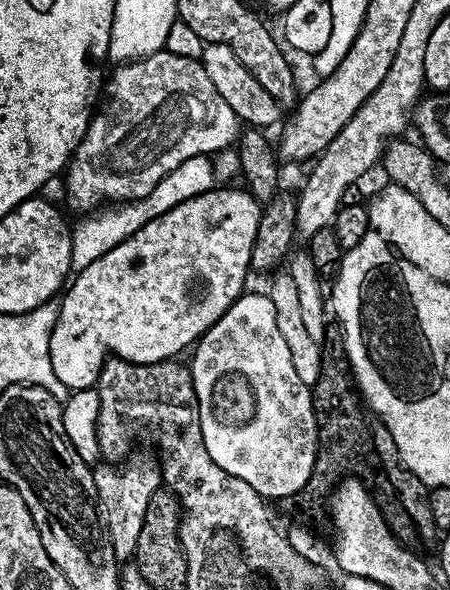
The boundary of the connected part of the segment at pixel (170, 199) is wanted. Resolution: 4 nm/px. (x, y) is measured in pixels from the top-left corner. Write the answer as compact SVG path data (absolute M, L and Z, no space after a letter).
M195 156L193 160L182 162L182 166L178 166L178 170L174 170L166 178L162 178L162 182L158 182L158 186L154 190L150 190L150 194L146 194L146 198L120 202L115 206L104 206L80 218L80 221L71 229L72 272L81 272L83 268L90 266L90 262L98 262L98 258L102 258L102 254L114 250L114 246L118 246L123 240L130 238L138 230L142 230L142 226L146 226L146 222L166 214L166 210L174 210L174 206L203 192L212 191L214 181L212 181L210 161L208 156Z

